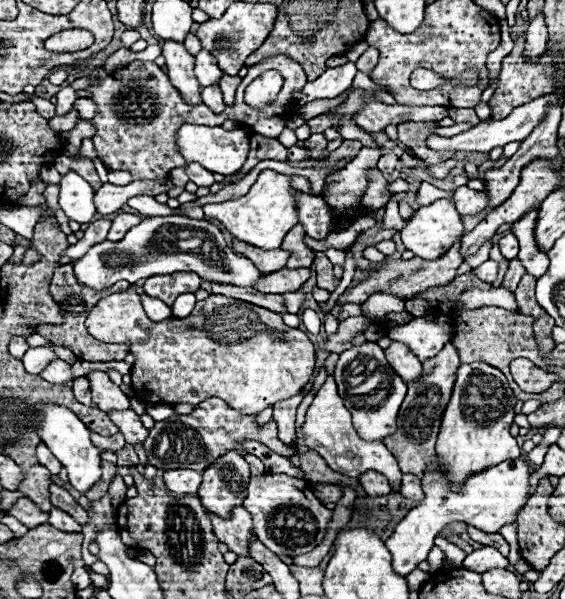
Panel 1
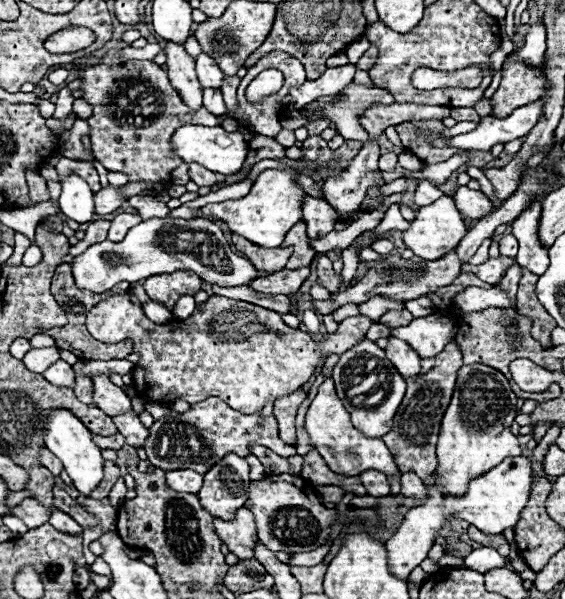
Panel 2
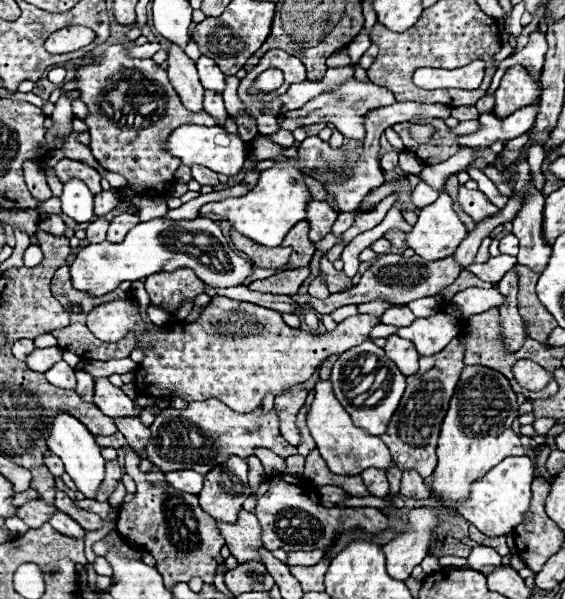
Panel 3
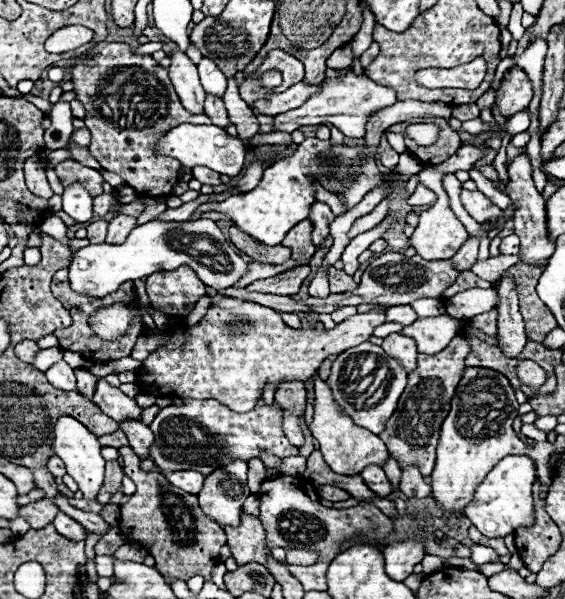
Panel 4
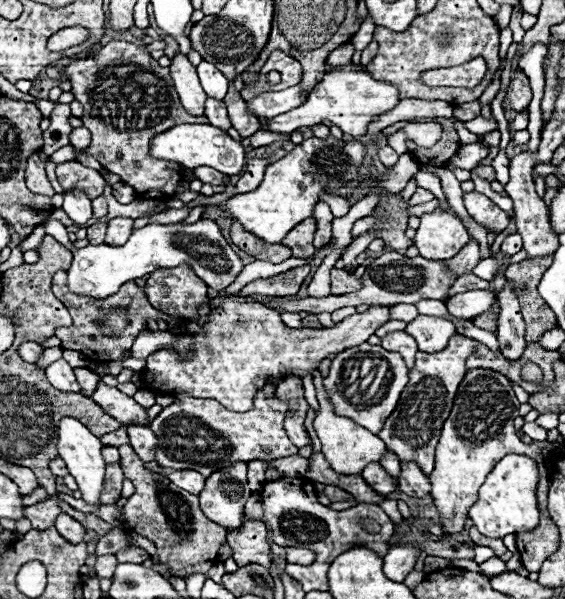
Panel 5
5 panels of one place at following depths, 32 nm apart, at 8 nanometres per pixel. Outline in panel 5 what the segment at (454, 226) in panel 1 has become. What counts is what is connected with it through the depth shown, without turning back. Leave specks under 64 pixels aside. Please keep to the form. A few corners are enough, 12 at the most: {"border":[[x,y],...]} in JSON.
{"border":[[440,206],[420,216],[414,246],[426,260],[448,260],[468,244],[464,224]]}

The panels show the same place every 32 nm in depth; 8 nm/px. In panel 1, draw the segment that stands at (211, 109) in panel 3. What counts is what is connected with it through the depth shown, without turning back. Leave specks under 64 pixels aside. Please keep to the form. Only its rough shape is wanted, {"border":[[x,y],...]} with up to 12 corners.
{"border":[[220,86],[202,88],[202,100],[212,112],[224,108]]}

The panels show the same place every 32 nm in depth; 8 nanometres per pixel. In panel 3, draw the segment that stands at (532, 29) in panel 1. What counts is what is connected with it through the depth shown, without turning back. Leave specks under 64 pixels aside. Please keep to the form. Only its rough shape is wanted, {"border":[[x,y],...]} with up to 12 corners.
{"border":[[542,30],[528,36],[520,52],[500,63],[486,93],[494,94],[504,72],[522,64],[538,76],[546,54]]}

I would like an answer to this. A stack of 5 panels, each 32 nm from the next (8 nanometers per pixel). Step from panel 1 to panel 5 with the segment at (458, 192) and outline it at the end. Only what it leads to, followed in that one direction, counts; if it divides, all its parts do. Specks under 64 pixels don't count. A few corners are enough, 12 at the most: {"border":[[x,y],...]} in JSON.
{"border":[[464,192],[468,214],[488,230],[502,232],[508,214],[480,192]]}

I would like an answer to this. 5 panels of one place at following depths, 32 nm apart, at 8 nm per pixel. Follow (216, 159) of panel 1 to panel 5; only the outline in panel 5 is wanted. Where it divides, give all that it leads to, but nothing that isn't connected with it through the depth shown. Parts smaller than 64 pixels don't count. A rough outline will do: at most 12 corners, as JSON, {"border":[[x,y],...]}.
{"border":[[178,124],[152,156],[236,176],[244,148],[210,124]]}

